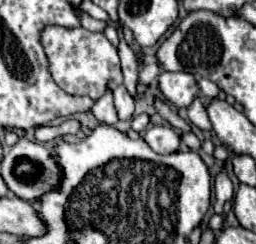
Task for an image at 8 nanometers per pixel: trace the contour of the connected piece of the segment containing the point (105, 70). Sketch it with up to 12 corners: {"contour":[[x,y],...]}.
{"contour":[[42,31],[54,81],[100,99],[122,83],[118,51],[102,33]]}

